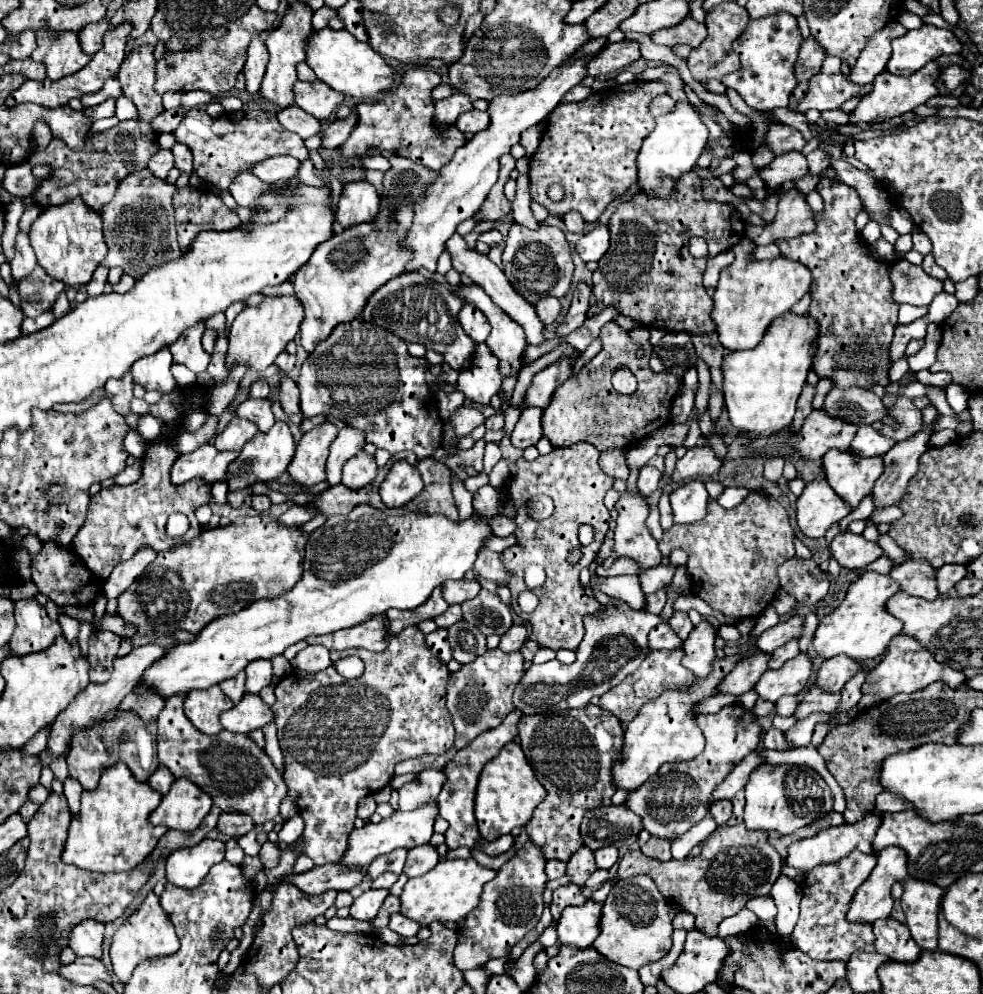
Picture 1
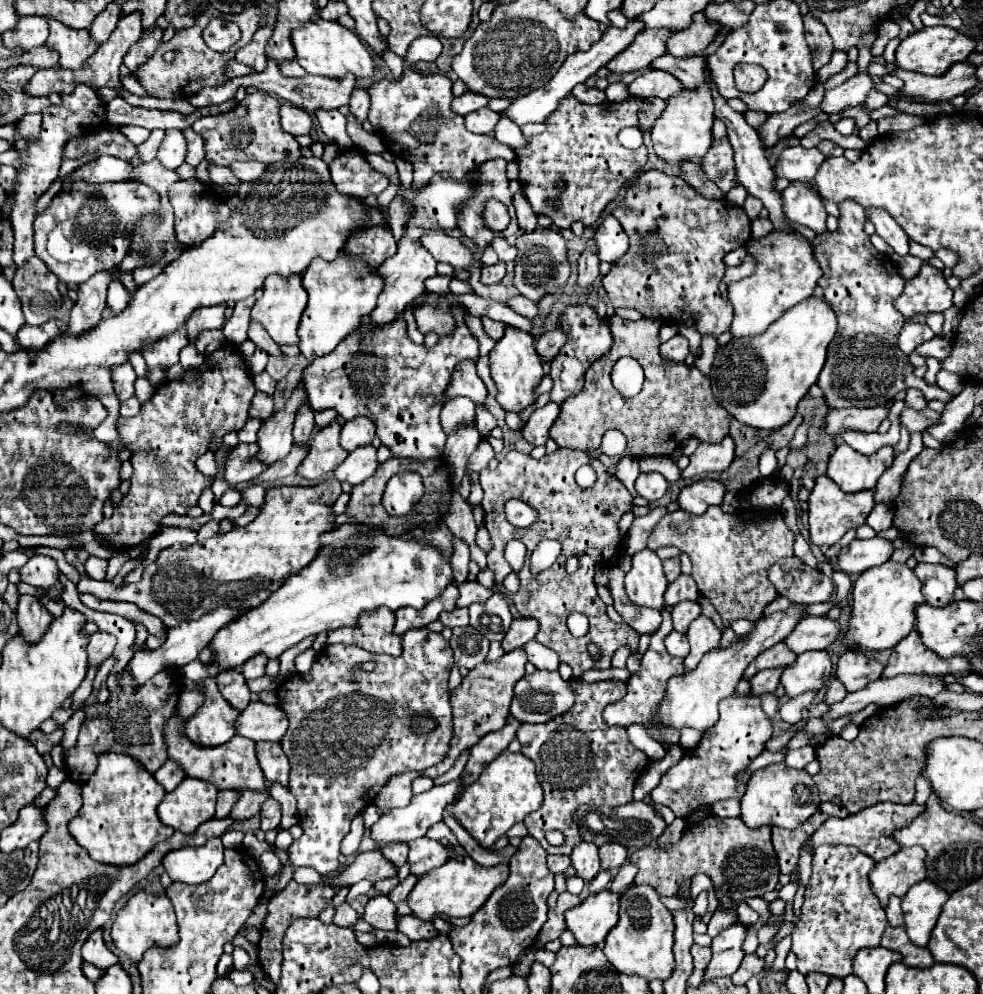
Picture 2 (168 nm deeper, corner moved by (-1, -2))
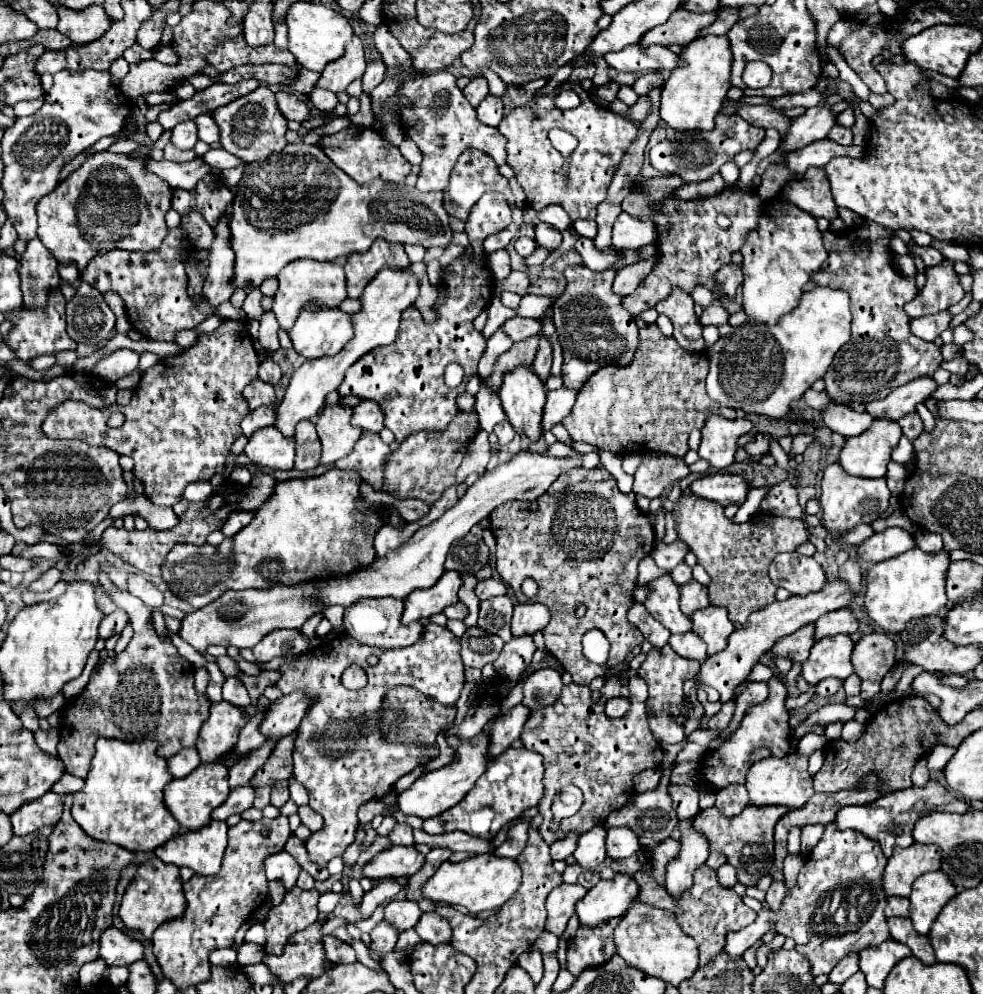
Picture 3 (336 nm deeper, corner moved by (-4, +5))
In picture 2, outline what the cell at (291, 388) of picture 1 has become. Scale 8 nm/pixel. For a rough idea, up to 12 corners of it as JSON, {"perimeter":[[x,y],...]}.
{"perimeter":[[302,405],[294,423],[294,441],[306,443],[314,429],[314,411]]}

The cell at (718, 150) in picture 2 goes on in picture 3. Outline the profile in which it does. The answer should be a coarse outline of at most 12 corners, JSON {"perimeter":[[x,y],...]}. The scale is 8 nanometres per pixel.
{"perimeter":[[737,114],[713,132],[675,132],[649,150],[661,176],[709,180],[765,138]]}

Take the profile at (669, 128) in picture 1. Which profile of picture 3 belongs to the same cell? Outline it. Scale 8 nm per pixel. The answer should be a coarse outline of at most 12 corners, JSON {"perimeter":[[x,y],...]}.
{"perimeter":[[727,36],[681,52],[661,90],[673,130],[713,130],[731,88]]}

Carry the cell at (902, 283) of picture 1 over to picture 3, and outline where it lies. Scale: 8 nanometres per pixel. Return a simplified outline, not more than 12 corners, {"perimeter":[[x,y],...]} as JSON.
{"perimeter":[[953,264],[927,268],[927,284],[905,306],[909,318],[937,314],[965,292]]}

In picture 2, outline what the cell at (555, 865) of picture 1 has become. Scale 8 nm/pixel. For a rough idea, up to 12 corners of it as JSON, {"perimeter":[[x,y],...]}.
{"perimeter":[[548,855],[548,869],[554,875],[570,867],[570,857]]}

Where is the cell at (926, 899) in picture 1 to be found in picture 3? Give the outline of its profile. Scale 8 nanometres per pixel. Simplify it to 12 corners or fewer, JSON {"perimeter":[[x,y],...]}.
{"perimeter":[[941,870],[915,880],[911,920],[931,930],[941,908],[957,894]]}

